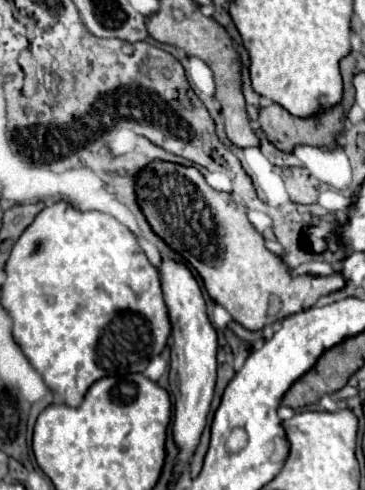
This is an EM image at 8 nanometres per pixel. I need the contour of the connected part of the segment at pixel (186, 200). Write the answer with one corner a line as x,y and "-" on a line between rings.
155,159
137,173
135,195
137,195
137,205
145,215
147,223
151,225
153,233
159,235
175,253
179,253
197,271
197,275
205,283
209,297
215,303
223,305
229,311
229,315
245,329
251,331
263,329
265,325
277,319
285,319
287,315
311,307
323,295
341,291
345,285
343,275
339,273
327,277
309,277
309,275
293,277
289,269
283,265
283,261
265,247
263,235
257,233
247,219
245,207
239,201
231,199
229,193
215,191
213,187
209,187
201,171
195,167
183,167
179,163

